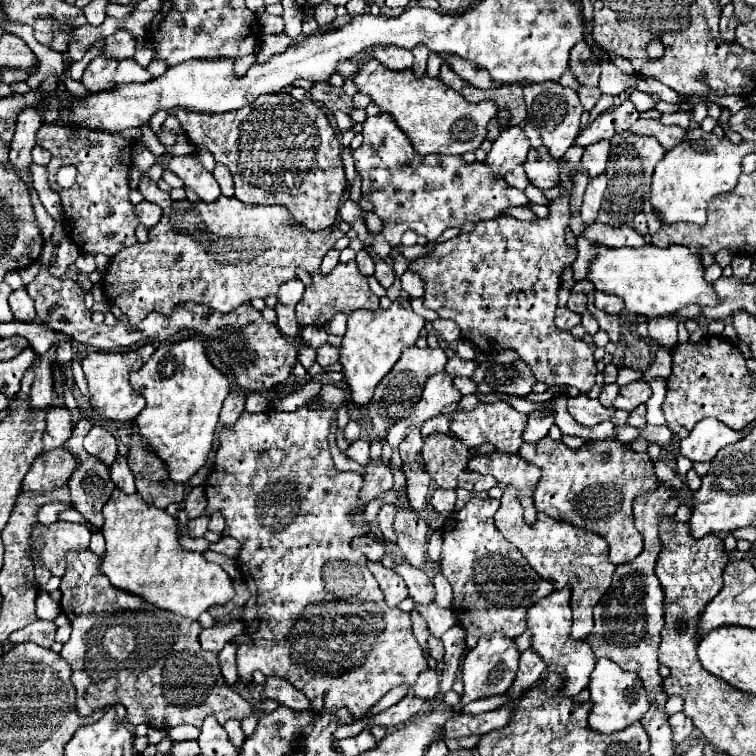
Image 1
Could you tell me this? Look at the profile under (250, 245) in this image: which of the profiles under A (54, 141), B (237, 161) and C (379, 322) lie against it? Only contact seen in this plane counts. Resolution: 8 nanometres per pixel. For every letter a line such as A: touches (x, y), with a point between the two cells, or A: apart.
A: touches (125, 248)
B: touches (287, 209)
C: apart

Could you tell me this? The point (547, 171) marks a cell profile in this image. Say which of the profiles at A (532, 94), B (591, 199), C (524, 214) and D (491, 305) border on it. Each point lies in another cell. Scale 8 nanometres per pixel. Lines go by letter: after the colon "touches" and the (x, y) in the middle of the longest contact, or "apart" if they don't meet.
A: touches (550, 154)
B: apart
C: apart
D: touches (559, 175)

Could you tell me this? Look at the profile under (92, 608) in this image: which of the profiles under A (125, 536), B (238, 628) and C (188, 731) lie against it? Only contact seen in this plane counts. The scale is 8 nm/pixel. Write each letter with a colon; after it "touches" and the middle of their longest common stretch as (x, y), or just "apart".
A: touches (155, 605)
B: touches (202, 647)
C: touches (184, 724)

